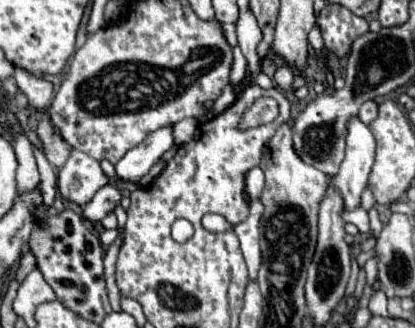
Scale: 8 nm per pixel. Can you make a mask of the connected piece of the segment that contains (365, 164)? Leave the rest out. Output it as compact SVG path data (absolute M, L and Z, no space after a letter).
M352 118L348 122L346 158L340 164L340 172L330 180L330 184L342 194L346 210L356 210L360 206L360 196L368 186L368 174L374 164L374 154L376 142L370 128L358 118Z

